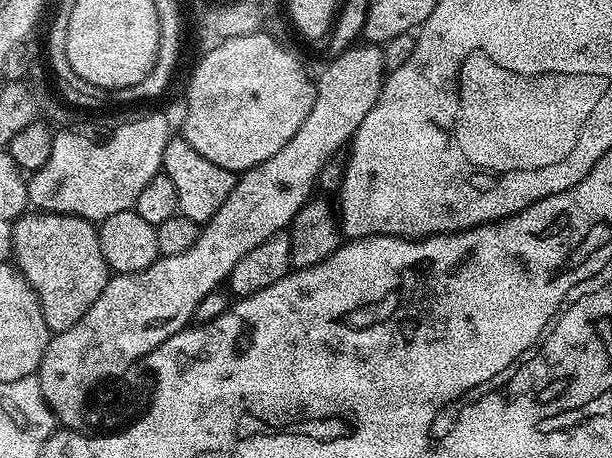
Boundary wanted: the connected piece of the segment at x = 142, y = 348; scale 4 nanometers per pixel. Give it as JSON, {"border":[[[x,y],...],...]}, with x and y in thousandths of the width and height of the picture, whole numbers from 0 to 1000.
{"border":[[[578,96],[562,116],[549,118],[542,131],[525,162],[516,162],[508,251],[495,260],[495,277],[489,277],[489,286],[482,286],[482,295],[475,295],[475,303],[469,303],[469,312],[462,312],[462,321],[449,330],[443,347],[399,371],[389,384],[377,426],[371,426],[364,452],[345,469],[312,541],[297,548],[294,557],[258,559],[257,570],[234,592],[180,603],[162,653],[142,670],[142,688],[136,688],[123,714],[109,714],[109,723],[82,734],[57,821],[64,828],[70,871],[101,930],[111,932],[118,919],[127,919],[126,893],[132,893],[132,867],[139,867],[139,849],[145,849],[158,823],[214,801],[221,784],[242,779],[253,758],[304,716],[315,701],[319,670],[325,670],[327,657],[373,616],[384,574],[391,574],[404,548],[423,539],[430,522],[443,522],[443,513],[471,502],[479,487],[479,472],[513,428],[529,358],[575,310],[587,269],[593,269],[593,260],[600,260],[600,242],[613,234],[623,205],[623,183],[632,166],[626,120],[614,98]]]}

